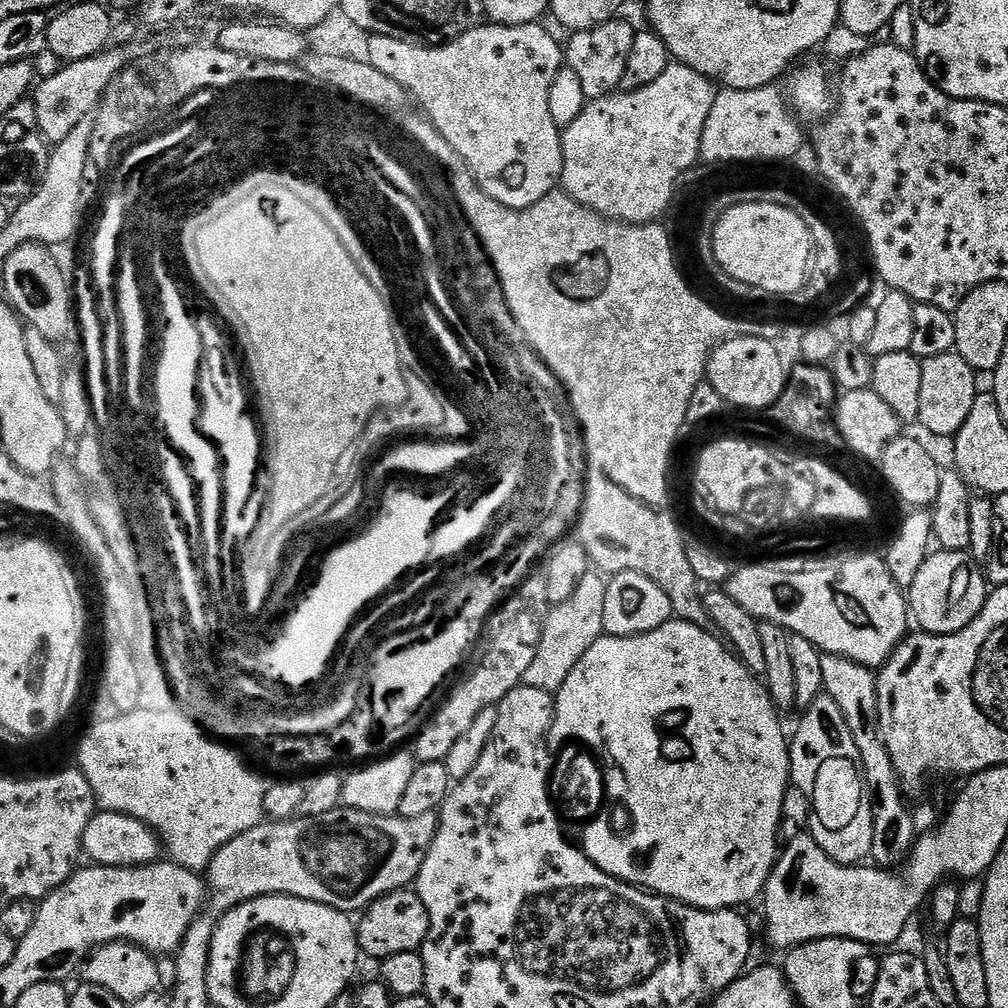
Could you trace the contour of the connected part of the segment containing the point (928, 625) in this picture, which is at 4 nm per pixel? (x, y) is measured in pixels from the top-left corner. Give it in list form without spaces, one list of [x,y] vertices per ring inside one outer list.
[[[936,550],[924,559],[922,570],[918,570],[918,578],[914,578],[906,595],[911,615],[923,631],[933,636],[949,636],[974,622],[988,601],[989,591],[990,585],[981,565],[968,552]]]

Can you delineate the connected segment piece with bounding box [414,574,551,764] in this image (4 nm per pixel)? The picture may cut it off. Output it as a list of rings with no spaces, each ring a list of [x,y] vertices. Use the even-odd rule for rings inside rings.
[[[536,575],[523,580],[519,588],[488,617],[482,632],[484,653],[480,656],[480,665],[447,693],[446,699],[415,737],[414,755],[419,763],[443,761],[454,742],[466,734],[482,710],[497,707],[510,690],[520,687],[527,668],[534,662],[534,654],[538,654],[538,642],[542,642],[544,620],[551,605],[546,575]]]

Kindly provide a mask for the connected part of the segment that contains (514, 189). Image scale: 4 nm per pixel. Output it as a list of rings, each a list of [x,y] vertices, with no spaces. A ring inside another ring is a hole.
[[[484,22],[456,40],[435,46],[411,44],[408,38],[367,37],[367,62],[386,74],[387,78],[398,82],[415,103],[416,100],[420,103],[421,110],[425,112],[421,113],[428,123],[435,126],[438,134],[450,142],[476,179],[476,185],[490,194],[490,198],[502,202],[502,206],[511,208],[534,206],[534,202],[542,202],[546,194],[557,191],[561,183],[564,165],[560,141],[562,130],[554,126],[554,118],[550,118],[550,86],[566,61],[561,41],[556,41],[542,25],[540,22],[518,26]]]

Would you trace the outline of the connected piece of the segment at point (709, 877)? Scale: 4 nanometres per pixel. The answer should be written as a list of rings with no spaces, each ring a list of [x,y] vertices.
[[[671,619],[667,620],[662,626],[658,626],[658,630],[650,630],[646,634],[638,634],[637,636],[609,636],[607,634],[598,638],[598,642],[594,642],[594,646],[590,646],[590,650],[586,650],[586,654],[582,654],[582,662],[578,662],[578,666],[574,666],[574,670],[570,670],[570,678],[566,678],[566,682],[562,682],[562,686],[554,693],[556,701],[556,716],[552,719],[552,728],[548,732],[548,743],[559,743],[562,740],[566,742],[592,742],[596,744],[596,750],[601,750],[607,759],[608,763],[608,780],[610,780],[610,788],[614,796],[623,797],[629,808],[632,808],[636,815],[637,825],[634,826],[634,835],[629,842],[610,842],[604,837],[604,831],[608,829],[607,826],[602,826],[600,822],[594,824],[588,830],[588,836],[578,838],[575,843],[578,845],[581,852],[585,854],[596,863],[606,874],[617,876],[620,880],[625,880],[628,884],[637,885],[645,890],[655,892],[658,896],[666,896],[671,900],[677,900],[680,904],[689,904],[691,908],[726,908],[729,910],[739,909],[739,904],[748,904],[752,899],[759,897],[763,893],[765,886],[768,884],[768,879],[772,873],[772,867],[776,865],[778,859],[778,844],[776,848],[776,835],[780,832],[780,815],[784,812],[784,795],[790,789],[790,769],[788,767],[788,750],[790,747],[789,737],[784,737],[784,728],[780,725],[781,713],[778,711],[776,703],[772,701],[771,694],[768,689],[764,687],[764,681],[757,673],[751,672],[748,667],[740,661],[739,656],[732,651],[731,647],[719,635],[702,630],[698,626],[694,626],[685,620]]]

